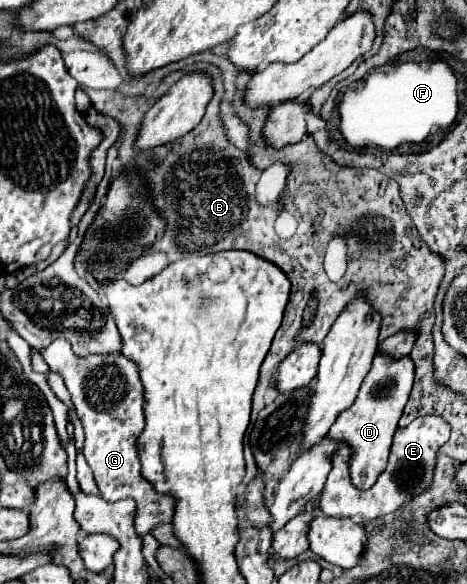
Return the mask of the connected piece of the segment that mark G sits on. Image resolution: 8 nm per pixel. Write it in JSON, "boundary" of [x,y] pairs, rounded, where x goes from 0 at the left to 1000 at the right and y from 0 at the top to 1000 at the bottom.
{"boundary":[[[139,580],[113,584],[101,598],[88,601],[88,608],[109,635],[135,642],[139,659],[152,673],[152,687],[182,738],[178,779],[199,807],[216,851],[229,858],[255,858],[272,851],[289,854],[289,909],[298,916],[319,913],[340,896],[362,896],[370,885],[370,854],[362,848],[340,848],[328,830],[302,817],[298,807],[302,793],[289,759],[310,731],[310,687],[293,625],[255,604],[191,604],[182,611],[169,611],[156,604],[148,584]]]}

